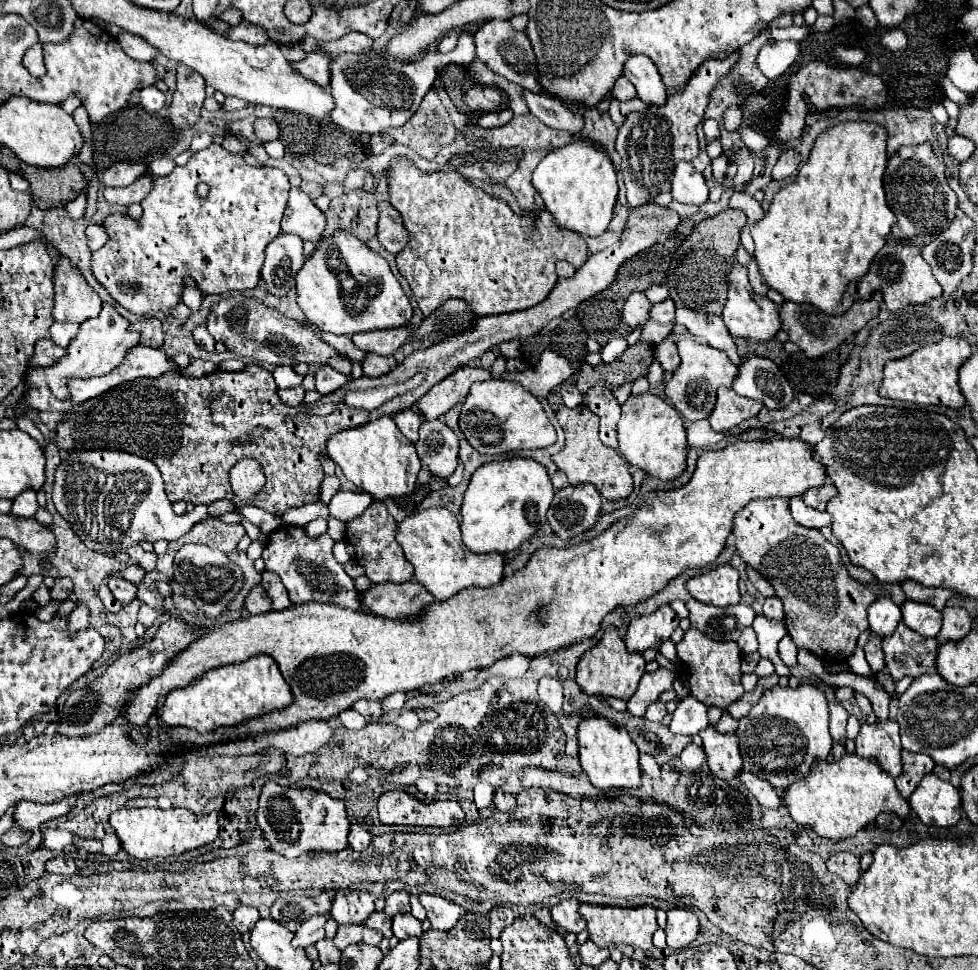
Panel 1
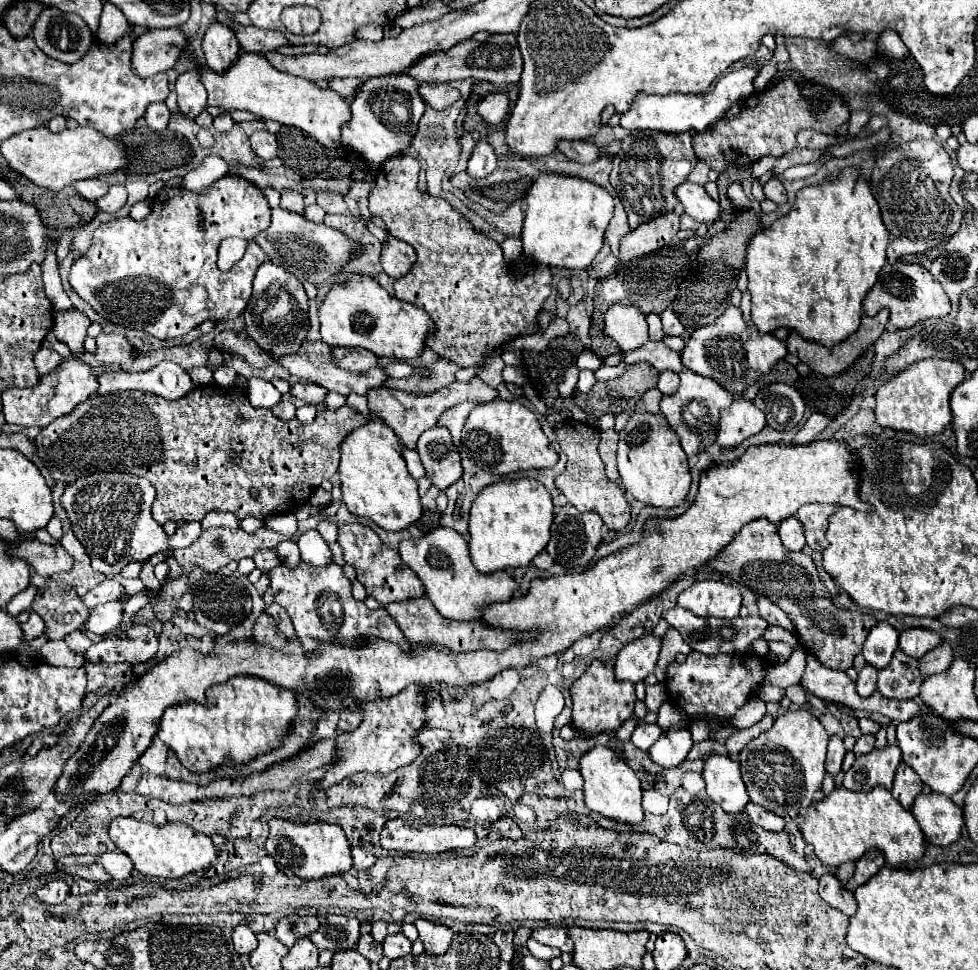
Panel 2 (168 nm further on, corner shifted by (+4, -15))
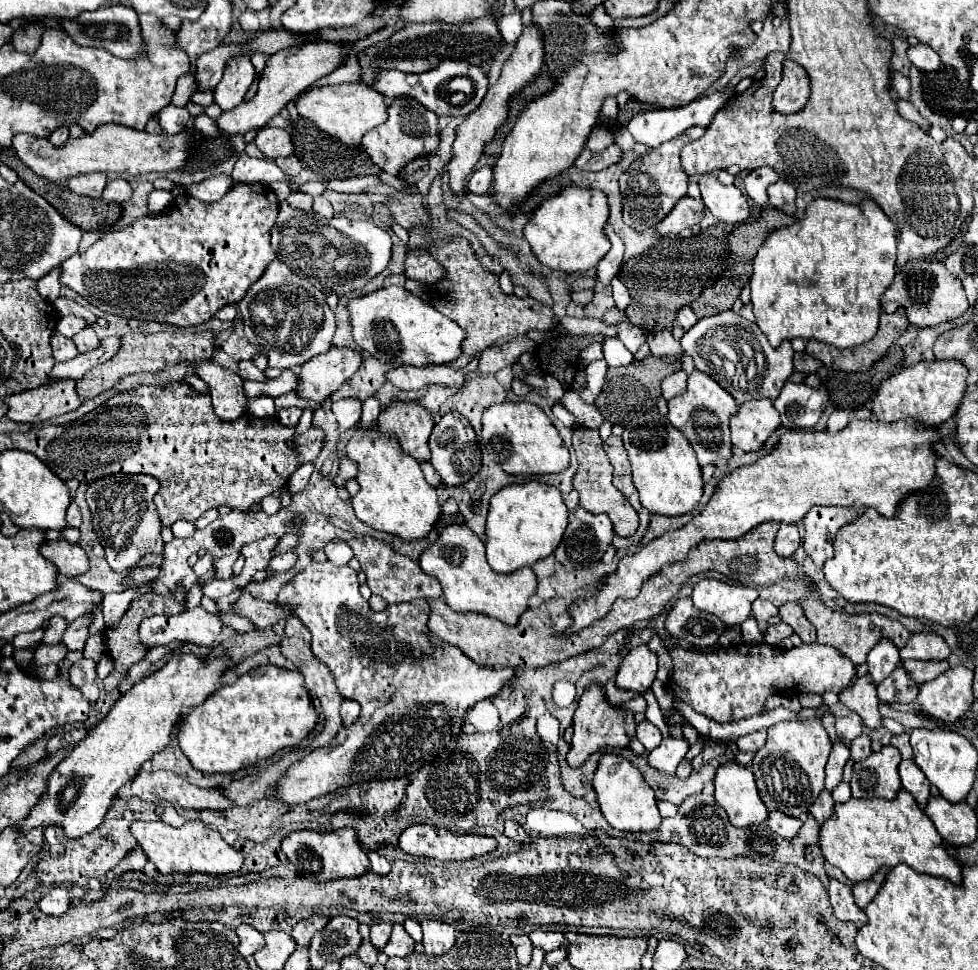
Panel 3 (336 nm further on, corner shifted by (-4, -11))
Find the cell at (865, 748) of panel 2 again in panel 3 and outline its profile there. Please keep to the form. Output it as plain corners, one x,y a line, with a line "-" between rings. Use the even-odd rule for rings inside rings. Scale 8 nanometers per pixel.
859,735
857,739
851,741
851,757
853,761
859,761
859,759
865,759
869,753
871,753
871,739
867,735

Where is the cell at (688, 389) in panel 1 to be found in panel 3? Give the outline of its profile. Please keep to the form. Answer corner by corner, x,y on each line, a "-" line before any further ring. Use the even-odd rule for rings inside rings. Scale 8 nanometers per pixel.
693,371
689,375
687,391
673,397
669,403
669,413
667,419
671,421
673,427
681,429
685,437
691,441
699,465
717,465
721,461
727,461
731,457
731,439
729,439
729,417
737,413
737,401
709,375
701,371

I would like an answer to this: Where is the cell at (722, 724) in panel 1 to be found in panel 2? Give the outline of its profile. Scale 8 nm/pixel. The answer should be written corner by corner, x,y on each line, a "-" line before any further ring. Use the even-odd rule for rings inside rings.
711,739
701,741
701,743
697,743
697,745
691,747
687,761
693,761
693,759
699,759
699,757
705,757
705,755
709,755
713,749
715,749
715,741
711,741

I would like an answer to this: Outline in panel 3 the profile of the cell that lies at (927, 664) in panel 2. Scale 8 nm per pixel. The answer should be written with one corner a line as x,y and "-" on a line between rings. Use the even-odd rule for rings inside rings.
903,661
903,667
917,683
925,683
945,673
949,669
949,661

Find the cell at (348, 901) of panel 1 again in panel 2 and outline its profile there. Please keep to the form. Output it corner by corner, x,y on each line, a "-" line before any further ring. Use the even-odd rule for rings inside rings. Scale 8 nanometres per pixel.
327,915
327,923
321,925
313,935
313,943
319,951
347,951
355,949
359,939
359,921
345,915

